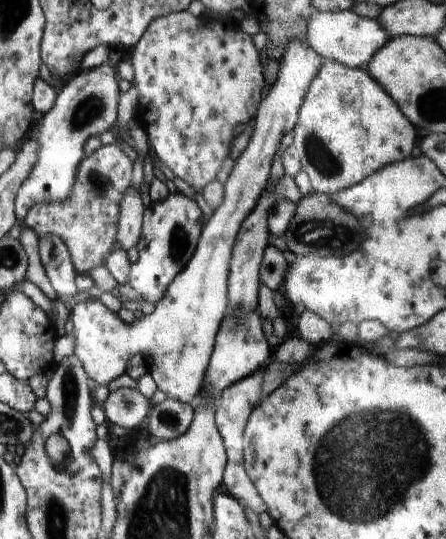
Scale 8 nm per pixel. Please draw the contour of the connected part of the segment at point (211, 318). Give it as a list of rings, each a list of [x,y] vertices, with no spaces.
[[[292,39],[286,43],[276,79],[264,95],[264,101],[260,103],[260,109],[256,113],[252,141],[236,161],[224,185],[224,203],[218,205],[214,215],[208,219],[192,265],[188,265],[188,269],[184,269],[184,273],[176,277],[152,315],[146,315],[140,321],[128,325],[100,299],[78,303],[78,307],[70,311],[76,333],[76,355],[82,359],[88,377],[100,387],[106,387],[120,375],[126,375],[130,353],[142,353],[160,391],[164,391],[170,399],[182,401],[184,405],[196,405],[204,389],[208,369],[218,347],[218,337],[226,323],[226,313],[230,307],[228,277],[234,243],[244,221],[248,221],[248,217],[256,213],[256,207],[260,205],[260,199],[268,189],[266,181],[270,175],[272,159],[280,149],[280,139],[288,131],[296,129],[300,105],[304,105],[302,97],[306,93],[306,87],[316,79],[320,65],[322,59],[308,45],[308,41],[300,43]]]

